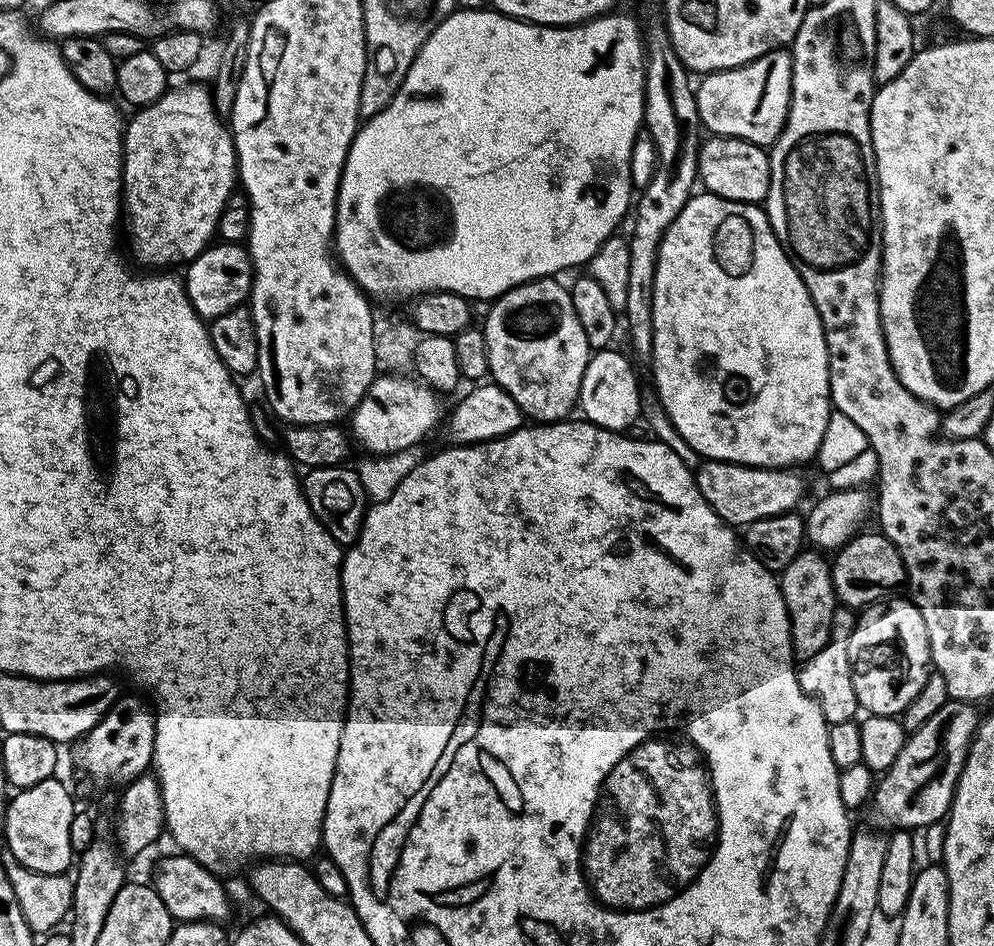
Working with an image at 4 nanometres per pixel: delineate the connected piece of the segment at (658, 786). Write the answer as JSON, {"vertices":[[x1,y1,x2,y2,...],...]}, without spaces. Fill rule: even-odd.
{"vertices":[[664,738,643,740,637,748,626,753,604,782,606,796,625,817,601,815,595,821,594,834,587,837,582,853,582,867,592,895,605,908,639,910,664,904,695,880,716,846,716,802,712,798,708,769,699,750,687,742,679,744,676,740,660,739],[656,832,664,852,656,852]]}

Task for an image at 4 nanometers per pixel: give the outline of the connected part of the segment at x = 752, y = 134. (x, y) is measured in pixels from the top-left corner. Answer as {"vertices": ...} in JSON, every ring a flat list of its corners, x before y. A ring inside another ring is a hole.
{"vertices":[[787,47,775,48,767,56,759,56,727,72,710,72,698,84,701,125,714,136,740,136,746,142,771,146,780,137,780,129,788,121,788,97,790,95,790,52]]}

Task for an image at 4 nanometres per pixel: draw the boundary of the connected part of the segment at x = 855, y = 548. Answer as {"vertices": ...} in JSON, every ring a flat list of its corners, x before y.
{"vertices":[[879,530,861,531,839,549,835,556,836,560,831,561,832,585,836,591,837,601,843,607,863,610,895,597,899,593,896,591,899,588,901,591,905,587,906,566,898,554,898,550]]}

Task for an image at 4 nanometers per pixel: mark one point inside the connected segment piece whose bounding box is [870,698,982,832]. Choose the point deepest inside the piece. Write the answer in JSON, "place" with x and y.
{"place":[916,792]}

